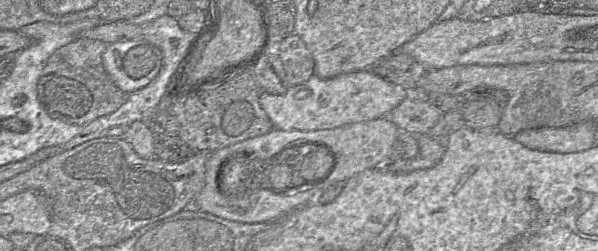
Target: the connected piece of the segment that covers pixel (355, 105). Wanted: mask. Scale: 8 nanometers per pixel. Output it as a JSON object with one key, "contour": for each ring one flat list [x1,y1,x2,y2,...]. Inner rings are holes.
{"contour":[[369,69,322,79,312,75,305,83,289,87,284,94,261,91,259,103,273,123,281,130,319,131,388,117,410,91,391,83]]}

